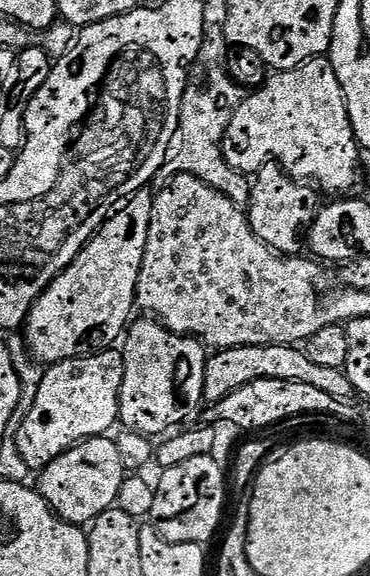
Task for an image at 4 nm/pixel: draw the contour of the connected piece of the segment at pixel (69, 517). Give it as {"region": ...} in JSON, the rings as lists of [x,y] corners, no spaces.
{"region":[[[112,436],[92,437],[80,441],[55,459],[46,469],[40,470],[39,492],[57,516],[73,525],[88,526],[103,511],[117,504],[119,487],[127,470],[119,455],[119,447]]]}

